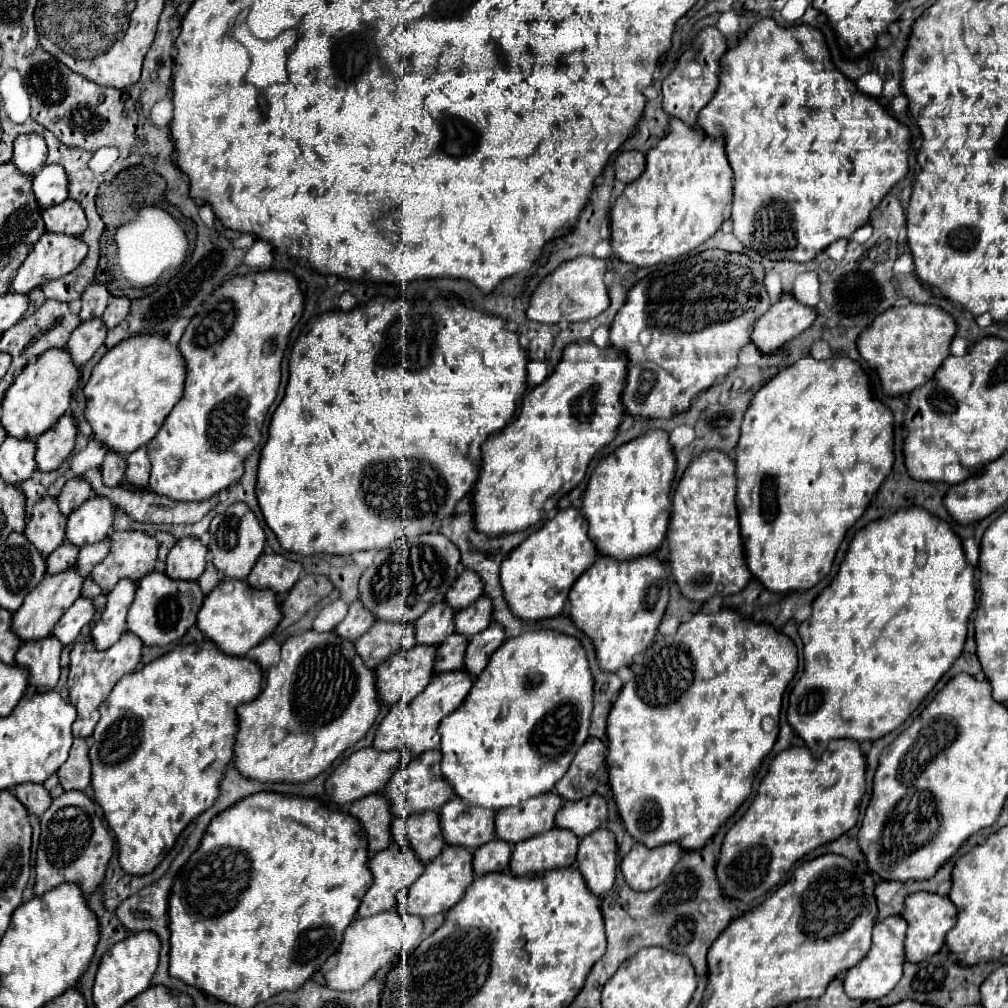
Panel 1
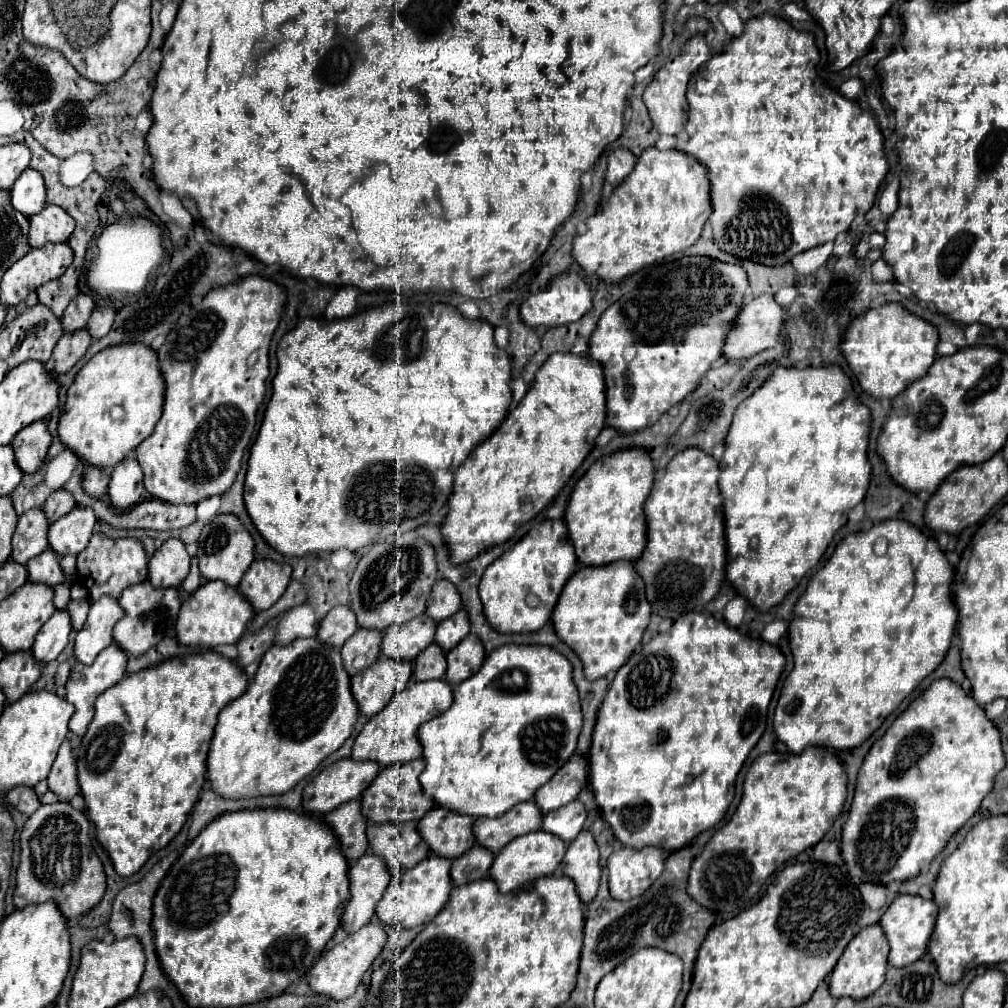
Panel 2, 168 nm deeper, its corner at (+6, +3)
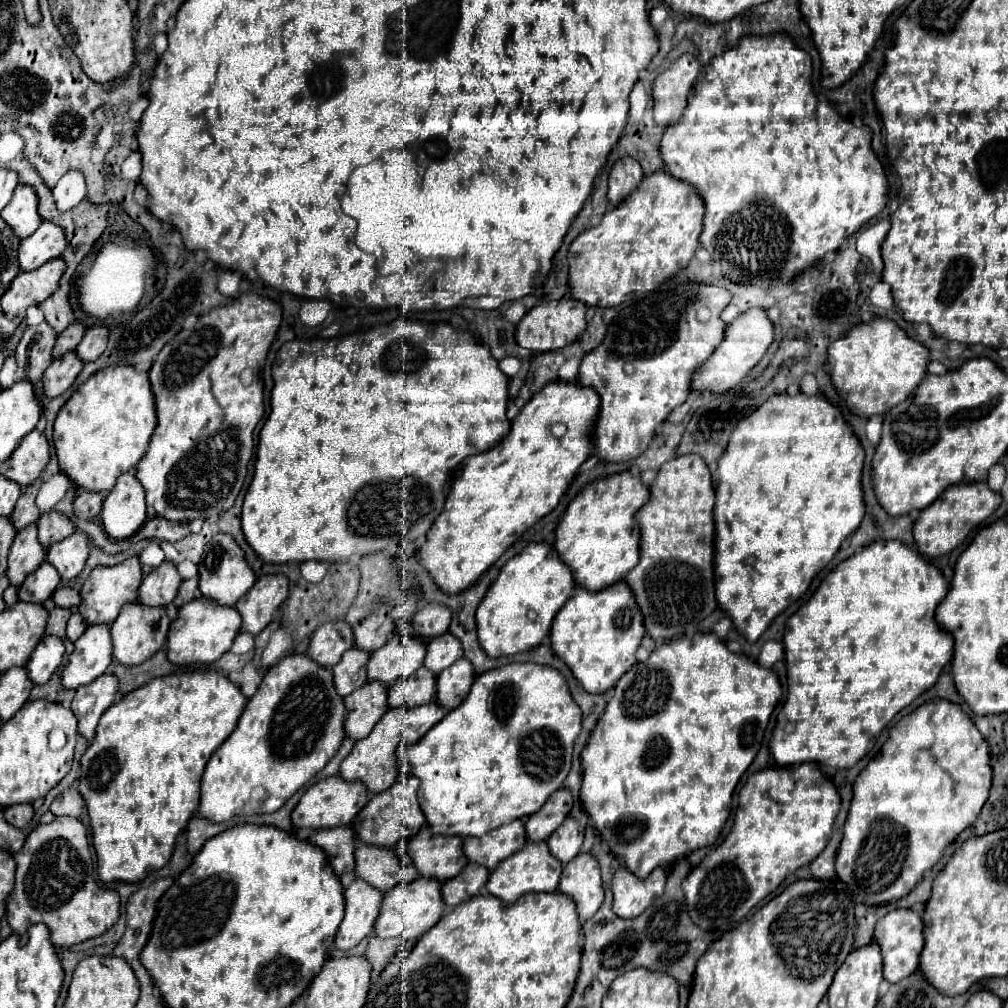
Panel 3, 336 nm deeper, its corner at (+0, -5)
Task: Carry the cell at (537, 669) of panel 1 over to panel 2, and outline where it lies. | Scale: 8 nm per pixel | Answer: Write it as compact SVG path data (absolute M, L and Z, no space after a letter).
M504 645L492 651L478 673L454 689L454 703L442 715L422 723L418 741L426 769L420 775L422 791L438 807L470 817L498 817L514 805L532 801L538 787L574 755L582 729L578 689L572 681L572 665L556 649L544 645Z

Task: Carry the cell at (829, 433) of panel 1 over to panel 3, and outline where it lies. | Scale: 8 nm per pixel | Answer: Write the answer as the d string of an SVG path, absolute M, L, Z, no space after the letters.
M822 393L818 395L772 395L768 401L764 401L754 413L750 413L746 419L742 419L736 429L730 435L730 443L718 461L718 469L714 473L714 491L716 491L716 559L714 559L714 571L716 571L716 599L718 605L732 617L736 629L748 639L756 641L770 625L770 621L782 613L790 603L794 603L800 595L806 593L810 587L810 581L816 577L816 573L830 563L830 559L840 549L840 543L858 529L862 517L864 517L864 491L862 491L862 469L864 469L864 449L860 445L860 439L854 435L852 427L846 423L840 407L830 403Z

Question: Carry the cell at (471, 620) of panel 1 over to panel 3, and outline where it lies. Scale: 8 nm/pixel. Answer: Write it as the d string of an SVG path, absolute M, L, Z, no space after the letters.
M444 633L444 635L438 635L438 637L430 639L424 667L428 667L434 673L440 673L442 669L450 667L460 657L462 657L460 639L456 639L452 633Z

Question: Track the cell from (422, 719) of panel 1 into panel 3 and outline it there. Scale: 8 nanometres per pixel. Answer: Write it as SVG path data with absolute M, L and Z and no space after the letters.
M436 701L416 705L416 707L392 707L376 723L376 727L370 731L370 735L360 739L354 745L352 753L340 765L340 775L344 779L348 779L348 781L354 781L354 779L364 781L368 791L372 791L372 793L388 789L392 783L396 783L396 779L400 779L400 777L404 777L408 773L408 767L404 767L400 757L398 757L400 741L406 739L408 743L416 743L422 735L426 735L444 717L446 717L446 711Z

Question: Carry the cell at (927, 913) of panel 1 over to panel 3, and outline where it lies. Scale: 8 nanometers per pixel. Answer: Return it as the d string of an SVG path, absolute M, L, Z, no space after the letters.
M894 909L876 923L874 941L882 949L884 957L884 979L888 983L898 983L918 969L920 953L924 949L924 921L922 915L912 909Z

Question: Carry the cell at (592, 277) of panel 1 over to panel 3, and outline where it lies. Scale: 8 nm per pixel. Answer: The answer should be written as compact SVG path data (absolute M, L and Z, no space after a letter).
M564 297L560 301L548 301L548 303L536 305L518 323L516 341L518 341L520 347L526 347L534 353L562 349L584 333L584 329L586 329L586 311L588 311L588 305L578 301L578 299L572 299L572 297Z

